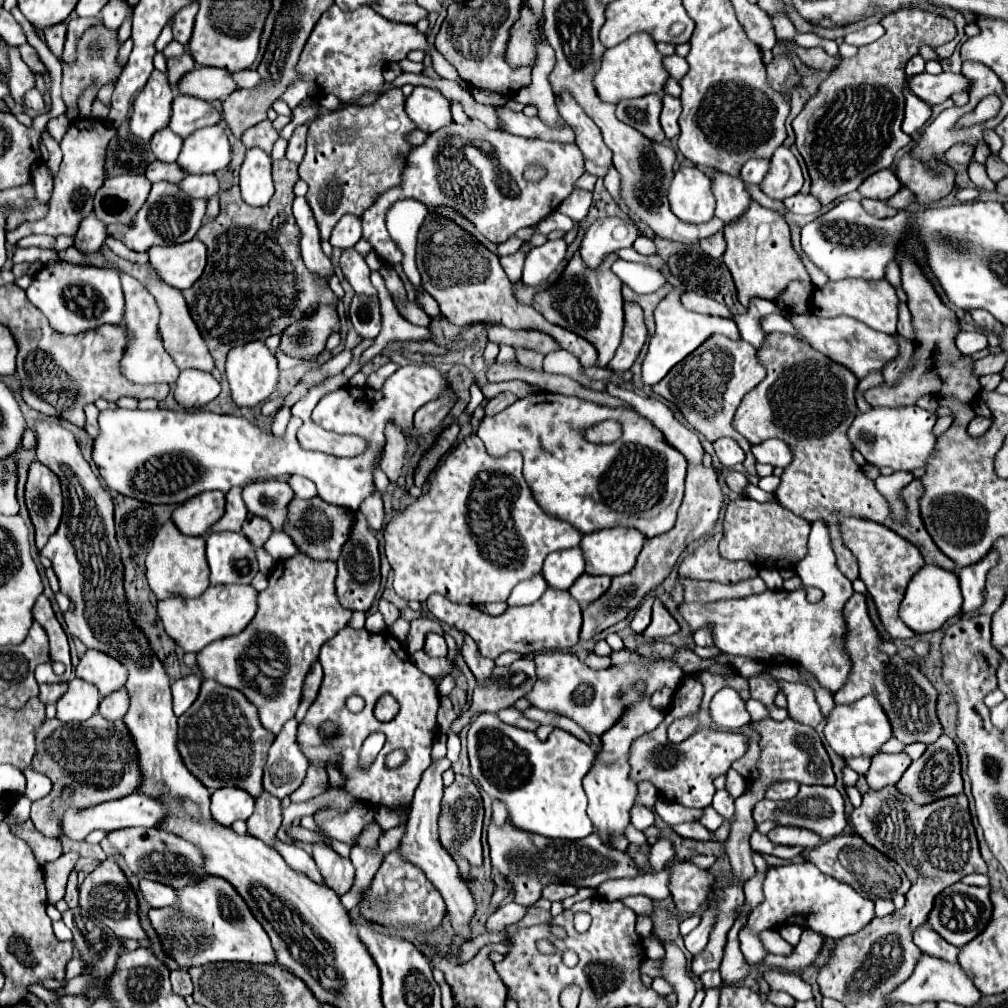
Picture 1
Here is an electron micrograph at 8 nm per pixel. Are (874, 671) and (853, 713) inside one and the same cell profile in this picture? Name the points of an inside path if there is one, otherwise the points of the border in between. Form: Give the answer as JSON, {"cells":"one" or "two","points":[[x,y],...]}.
{"cells":"two","points":[[836,705],[853,703],[859,701],[863,696],[873,693],[879,699],[885,714],[889,717],[893,729],[893,737]]}

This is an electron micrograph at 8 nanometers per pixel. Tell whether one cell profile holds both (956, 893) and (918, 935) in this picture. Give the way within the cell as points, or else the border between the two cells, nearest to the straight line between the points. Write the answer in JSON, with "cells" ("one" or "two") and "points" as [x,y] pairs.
{"cells":"two","points":[[927,922],[949,944],[958,946],[960,949]]}

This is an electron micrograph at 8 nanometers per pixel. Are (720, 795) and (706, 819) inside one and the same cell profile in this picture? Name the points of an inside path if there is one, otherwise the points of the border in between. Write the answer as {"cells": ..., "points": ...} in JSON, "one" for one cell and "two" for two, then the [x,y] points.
{"cells":"two","points":[[712,805],[713,808],[715,808],[715,810],[724,818],[725,824]]}

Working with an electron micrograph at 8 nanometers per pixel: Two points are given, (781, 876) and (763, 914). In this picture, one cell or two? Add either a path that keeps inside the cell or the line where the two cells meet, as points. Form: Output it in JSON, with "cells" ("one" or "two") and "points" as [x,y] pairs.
{"cells":"one","points":[[787,888],[773,915]]}

